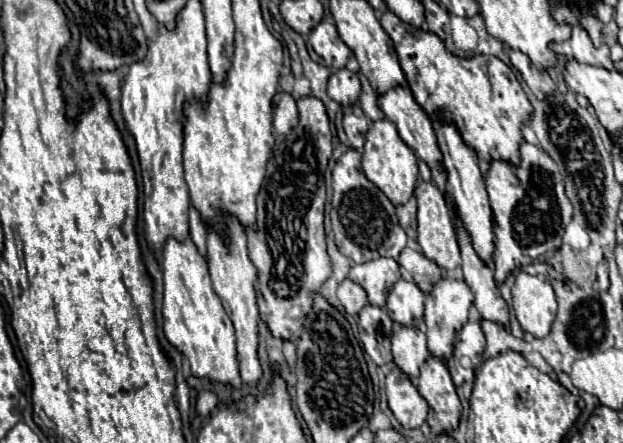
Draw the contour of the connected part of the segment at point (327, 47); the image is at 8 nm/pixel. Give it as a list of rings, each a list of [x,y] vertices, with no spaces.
[[[322,21],[322,23],[310,33],[310,43],[312,43],[314,51],[324,59],[324,65],[326,65],[330,71],[338,71],[340,67],[344,67],[346,61],[342,61],[342,57],[346,57],[348,53],[352,55],[350,47],[340,39],[340,35],[338,35],[334,23]]]

